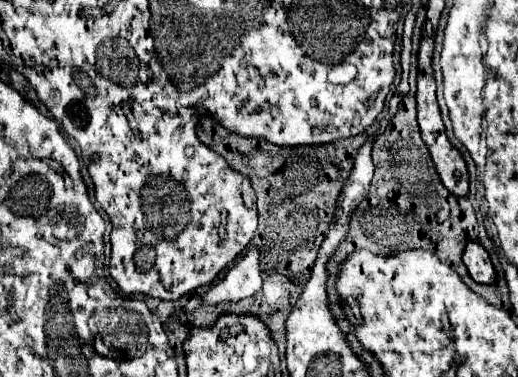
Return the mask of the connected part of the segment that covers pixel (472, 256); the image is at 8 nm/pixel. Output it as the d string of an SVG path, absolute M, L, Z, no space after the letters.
M480 243L466 245L464 263L466 263L468 273L472 275L472 279L476 283L484 283L484 285L496 283L496 271L492 267L492 261L490 261L486 249Z

